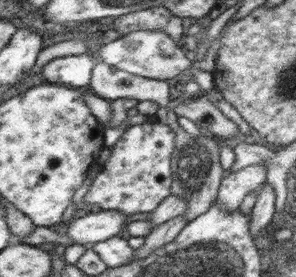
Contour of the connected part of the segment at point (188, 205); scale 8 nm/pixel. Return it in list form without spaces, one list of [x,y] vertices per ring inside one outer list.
[[[156,107],[150,118],[157,120],[159,124],[168,126],[174,134],[173,148],[169,157],[172,174],[170,192],[185,200],[183,216],[186,218],[186,222],[189,222],[203,212],[207,212],[215,202],[223,172],[223,168],[219,165],[216,139],[204,133],[199,136],[189,135],[177,125],[176,114],[167,107]]]

